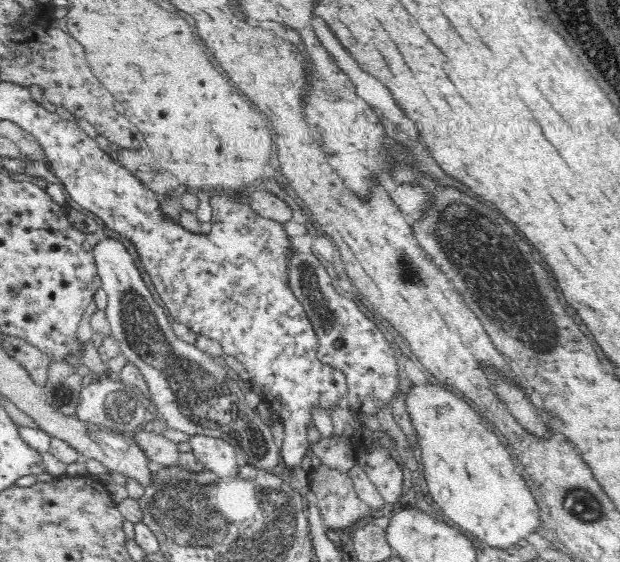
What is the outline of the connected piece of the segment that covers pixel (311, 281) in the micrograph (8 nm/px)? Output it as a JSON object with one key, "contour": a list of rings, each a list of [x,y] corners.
{"contour":[[[293,246],[287,269],[289,287],[303,303],[319,341],[317,359],[323,364],[336,367],[346,377],[348,391],[345,406],[353,413],[363,411],[369,416],[375,416],[380,406],[388,407],[387,403],[390,403],[400,382],[397,359],[385,334],[359,310],[358,303],[353,301],[357,299],[355,296],[337,293],[325,267],[313,252],[307,255]]]}

